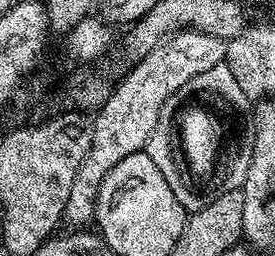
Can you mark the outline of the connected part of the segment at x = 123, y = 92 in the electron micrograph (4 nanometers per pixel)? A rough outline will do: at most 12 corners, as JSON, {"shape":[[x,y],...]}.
{"shape":[[189,29],[129,67],[93,115],[64,218],[94,222],[94,197],[145,150],[160,108],[223,65],[226,42]]}

